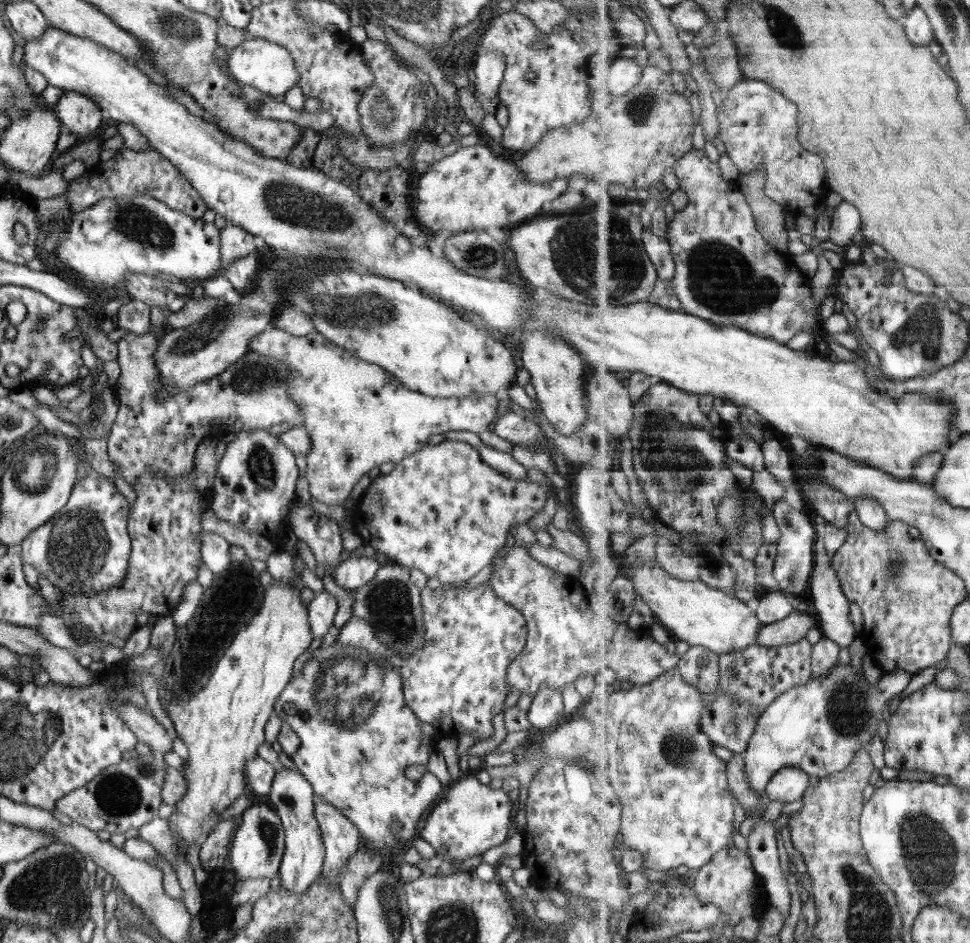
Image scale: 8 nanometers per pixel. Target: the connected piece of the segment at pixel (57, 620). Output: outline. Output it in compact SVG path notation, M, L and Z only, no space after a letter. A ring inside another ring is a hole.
M44 612L44 614L40 616L37 632L51 644L67 649L77 660L86 654L91 655L92 661L102 661L101 654L103 650L97 649L96 646L91 643L82 645L79 641L76 641L70 636L70 630L66 630L62 616L56 616L54 612L50 612L50 614Z

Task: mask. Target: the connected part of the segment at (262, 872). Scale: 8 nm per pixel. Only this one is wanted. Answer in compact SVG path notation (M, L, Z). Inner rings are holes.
M257 800L242 814L242 823L238 828L232 845L228 849L232 870L238 880L259 879L279 874L279 866L285 849L285 830L277 813L270 806Z

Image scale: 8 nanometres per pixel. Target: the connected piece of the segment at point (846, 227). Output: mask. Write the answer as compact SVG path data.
M846 200L837 208L832 219L831 240L845 249L850 245L855 245L856 236L860 232L863 233L865 226L860 208Z

